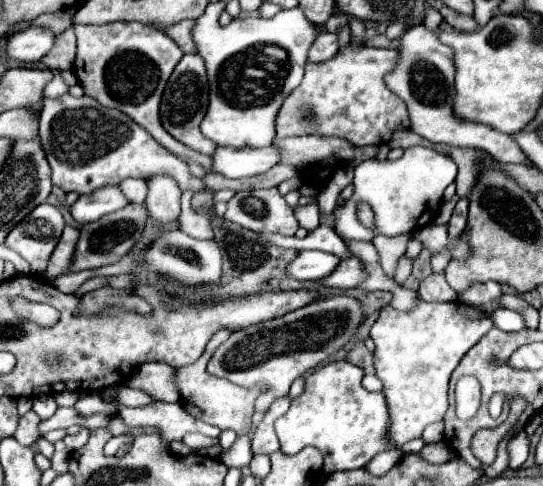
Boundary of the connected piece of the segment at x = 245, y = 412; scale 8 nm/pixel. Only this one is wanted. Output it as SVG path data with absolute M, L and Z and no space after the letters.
M219 330L207 344L205 354L191 366L183 366L176 369L175 382L177 384L183 408L197 420L203 420L207 424L219 426L221 430L235 430L237 434L247 434L251 430L251 416L253 416L253 404L257 396L265 390L263 384L257 388L241 388L229 380L219 380L215 376L209 376L205 366L219 344L223 344L231 336L229 330Z

